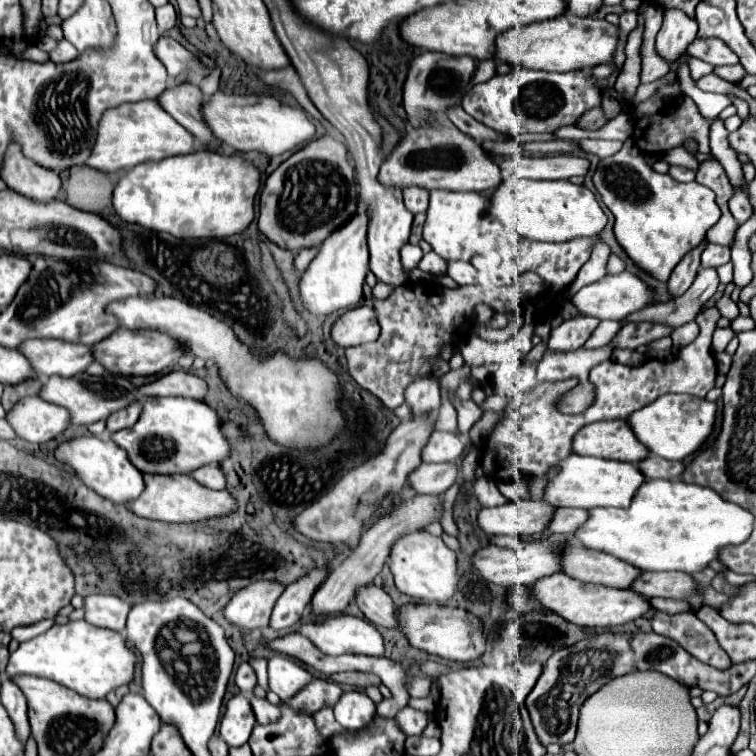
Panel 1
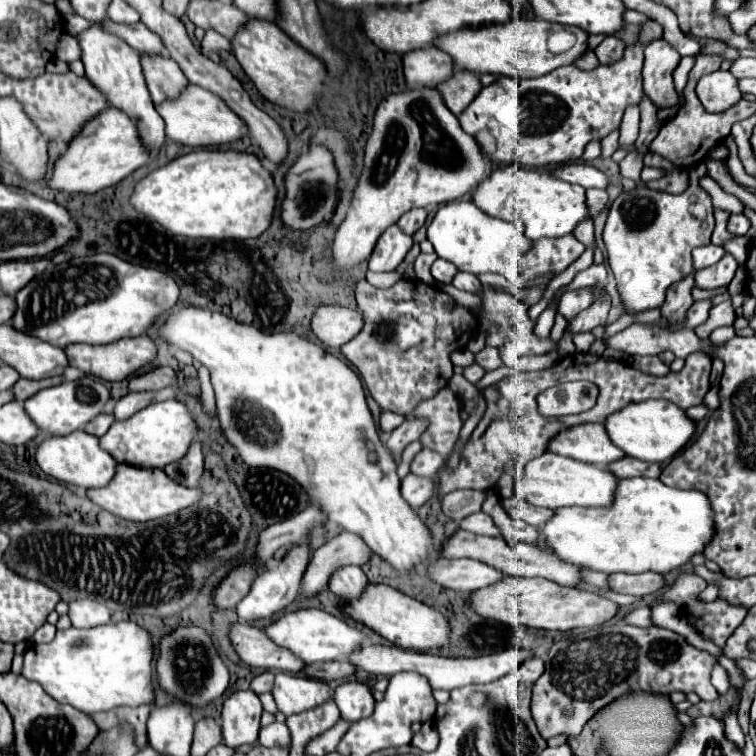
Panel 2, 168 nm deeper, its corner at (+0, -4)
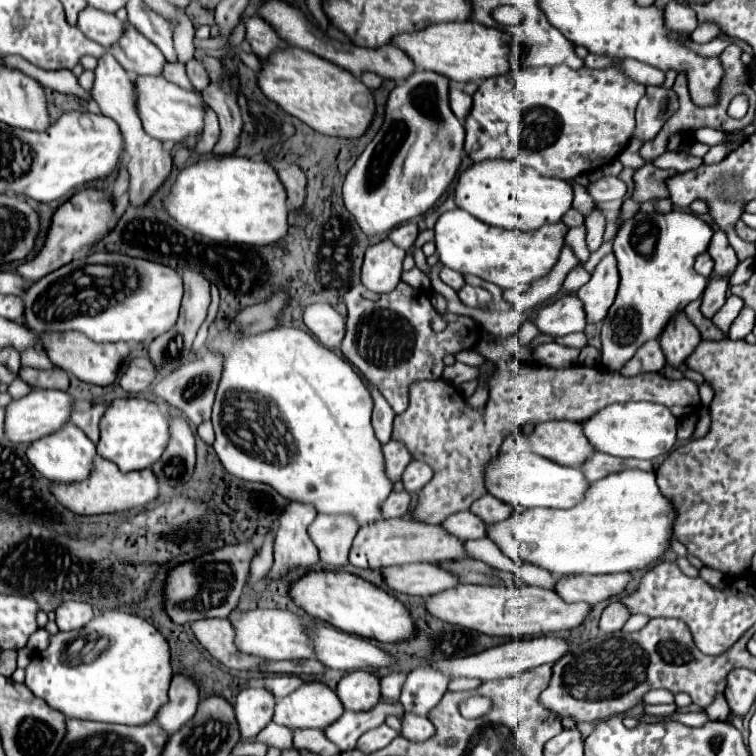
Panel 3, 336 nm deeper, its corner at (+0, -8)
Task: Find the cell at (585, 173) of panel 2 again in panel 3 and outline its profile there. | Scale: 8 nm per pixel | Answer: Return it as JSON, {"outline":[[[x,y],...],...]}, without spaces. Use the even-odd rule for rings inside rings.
{"outline":[[[603,176],[603,178],[595,180],[595,182],[589,182],[587,192],[599,204],[599,202],[623,198],[625,192],[627,192],[627,186],[619,178],[615,178],[615,176]]]}

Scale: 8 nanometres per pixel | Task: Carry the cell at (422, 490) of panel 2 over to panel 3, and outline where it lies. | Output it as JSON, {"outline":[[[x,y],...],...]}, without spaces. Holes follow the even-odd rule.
{"outline":[[[391,492],[389,500],[385,500],[385,516],[389,518],[403,518],[407,516],[411,506],[411,494],[409,492]]]}

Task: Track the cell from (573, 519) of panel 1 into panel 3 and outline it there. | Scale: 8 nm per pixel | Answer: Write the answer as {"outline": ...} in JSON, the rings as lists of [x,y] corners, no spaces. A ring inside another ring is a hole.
{"outline":[[[485,494],[485,496],[479,498],[477,502],[473,502],[471,510],[473,510],[481,520],[485,520],[485,524],[489,524],[489,526],[491,526],[491,524],[497,524],[497,522],[503,522],[503,520],[511,518],[511,516],[517,512],[511,504],[501,502],[501,500],[497,500],[495,496],[491,496],[491,494]]]}

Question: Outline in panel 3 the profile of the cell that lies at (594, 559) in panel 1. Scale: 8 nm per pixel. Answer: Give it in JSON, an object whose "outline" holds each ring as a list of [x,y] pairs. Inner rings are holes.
{"outline":[[[385,520],[385,524],[369,524],[365,528],[359,528],[351,552],[349,562],[357,568],[385,568],[395,564],[409,564],[409,562],[457,562],[457,560],[475,560],[467,550],[465,542],[453,534],[449,534],[441,526],[433,524],[421,524],[411,520]]]}

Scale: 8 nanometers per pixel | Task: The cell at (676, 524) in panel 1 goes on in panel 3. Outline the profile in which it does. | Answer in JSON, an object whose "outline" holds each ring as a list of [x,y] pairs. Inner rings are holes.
{"outline":[[[625,470],[605,480],[593,482],[589,488],[589,496],[581,504],[569,510],[553,510],[553,508],[529,508],[511,516],[511,520],[503,520],[499,524],[489,526],[489,538],[515,562],[519,564],[535,564],[549,572],[581,572],[581,574],[613,574],[613,572],[635,572],[649,568],[665,552],[671,548],[671,532],[673,522],[677,518],[677,510],[673,500],[661,494],[655,474],[643,470]]]}

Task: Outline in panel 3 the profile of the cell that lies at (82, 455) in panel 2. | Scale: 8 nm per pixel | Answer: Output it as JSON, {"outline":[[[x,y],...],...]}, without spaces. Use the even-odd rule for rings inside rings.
{"outline":[[[71,422],[61,432],[55,432],[53,436],[45,436],[27,448],[27,458],[35,466],[35,470],[55,484],[73,484],[89,478],[93,472],[95,456],[97,456],[95,444],[85,436],[85,432],[81,432]]]}

